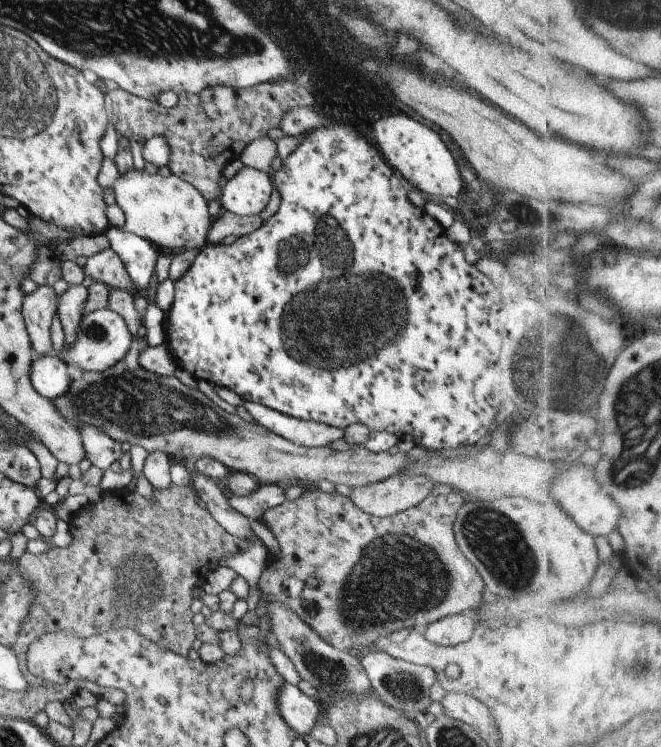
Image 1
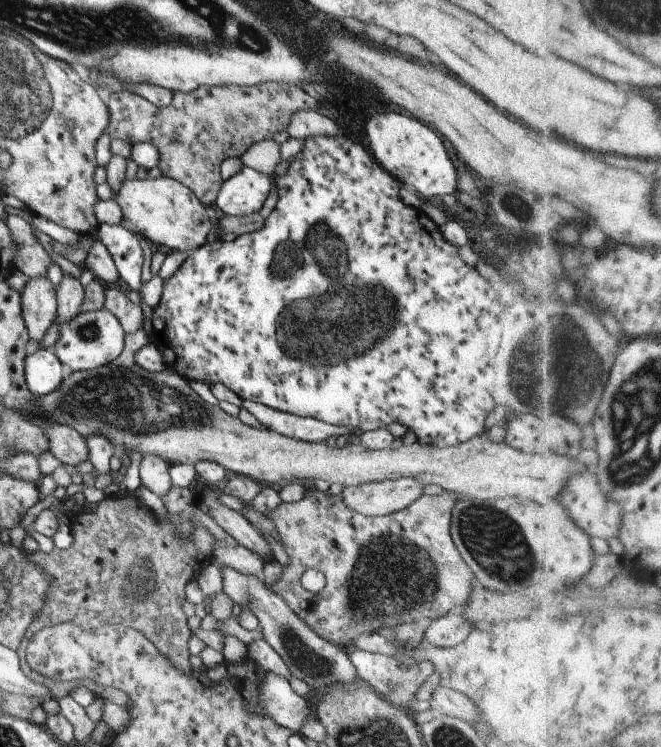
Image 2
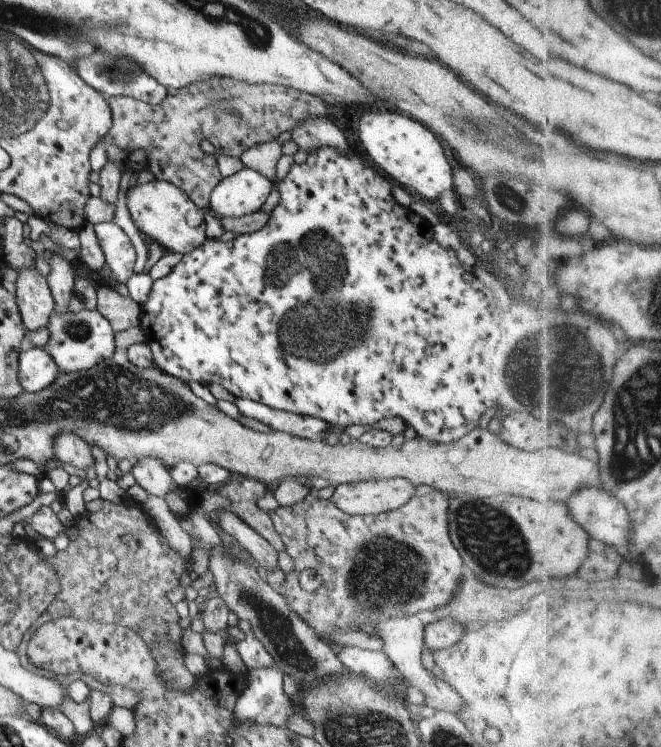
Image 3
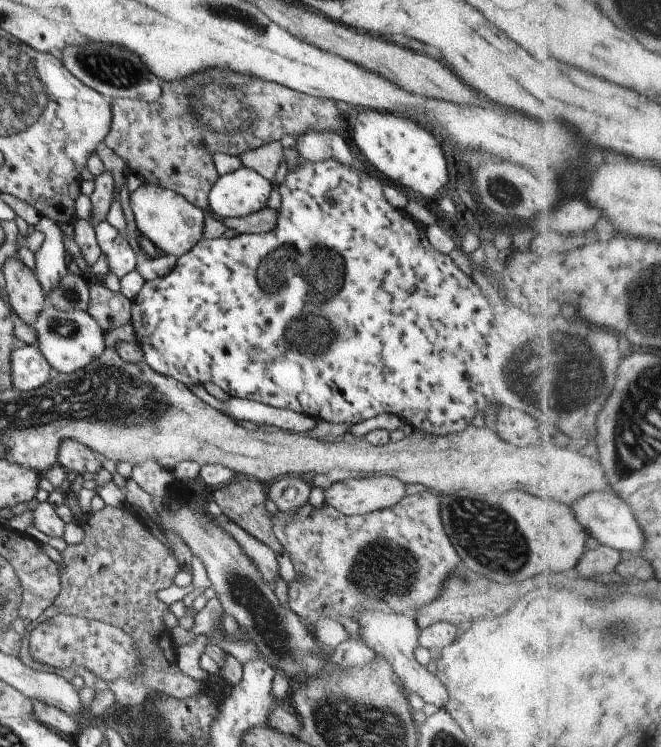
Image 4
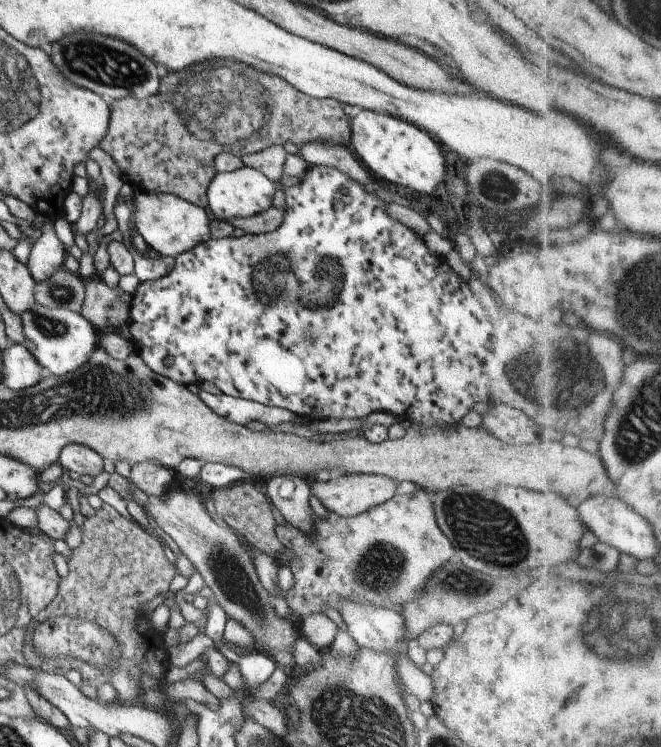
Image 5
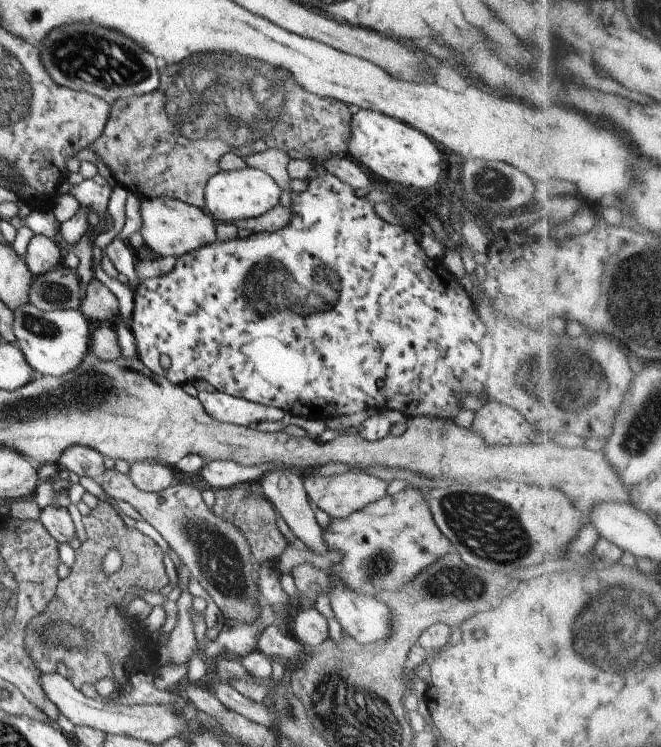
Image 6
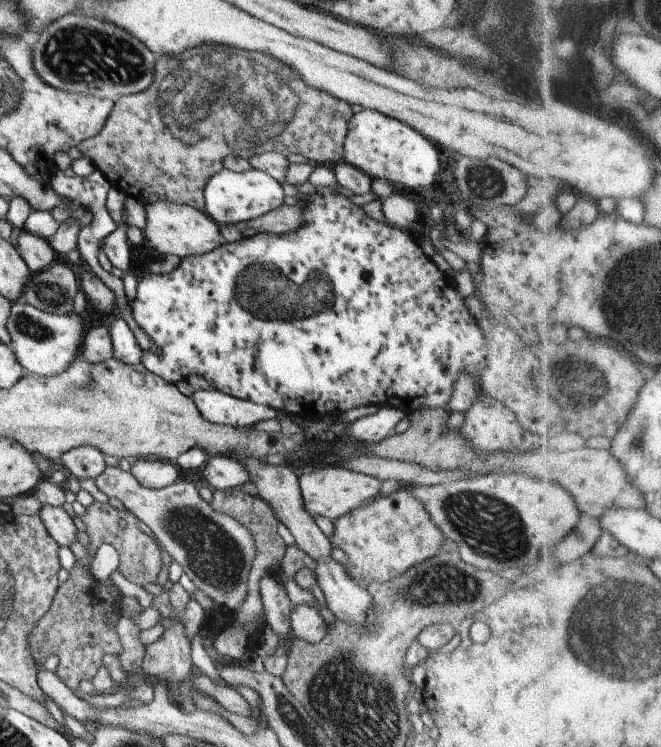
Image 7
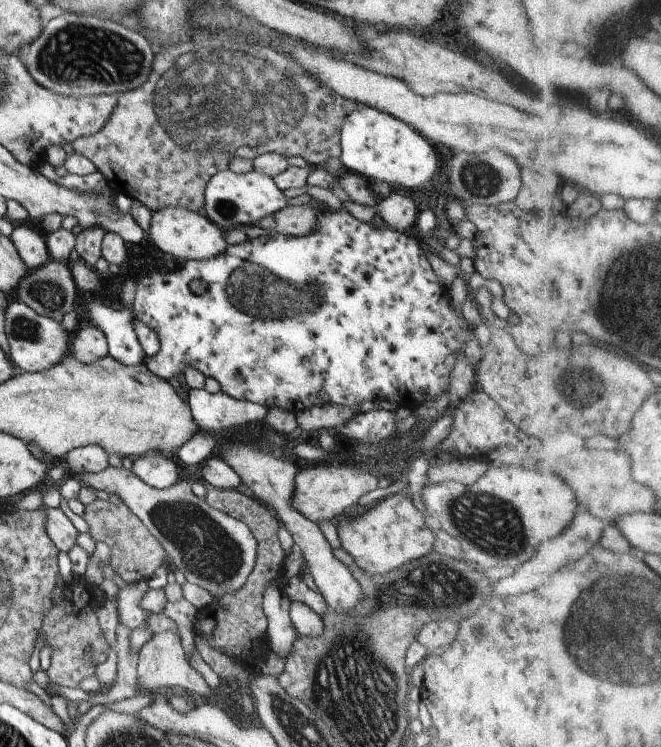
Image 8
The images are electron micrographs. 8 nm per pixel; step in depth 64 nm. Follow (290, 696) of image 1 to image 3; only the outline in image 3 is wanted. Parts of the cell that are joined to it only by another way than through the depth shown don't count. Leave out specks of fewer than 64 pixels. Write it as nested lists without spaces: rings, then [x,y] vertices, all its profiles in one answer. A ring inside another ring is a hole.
[[[256,668],[247,670],[246,688],[236,700],[234,722],[256,722],[256,724],[272,724],[287,727],[288,718],[295,712],[292,698],[284,692],[284,677],[281,670],[273,668]]]

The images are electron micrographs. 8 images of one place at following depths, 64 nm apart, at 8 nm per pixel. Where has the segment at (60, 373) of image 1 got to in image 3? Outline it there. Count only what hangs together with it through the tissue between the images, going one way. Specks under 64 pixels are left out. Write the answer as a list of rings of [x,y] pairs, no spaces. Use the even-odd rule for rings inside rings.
[[[43,347],[30,348],[18,354],[18,380],[24,391],[42,392],[58,376],[58,366]]]

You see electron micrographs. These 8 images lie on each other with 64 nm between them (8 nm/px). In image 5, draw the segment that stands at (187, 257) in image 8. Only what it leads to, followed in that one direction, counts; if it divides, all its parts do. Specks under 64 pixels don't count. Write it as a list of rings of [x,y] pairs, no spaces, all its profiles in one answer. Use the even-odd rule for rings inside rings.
[[[136,189],[133,194],[134,224],[150,247],[162,257],[176,258],[183,252],[192,250],[200,242],[210,239],[212,216],[207,209],[190,204],[187,200],[168,192],[146,192]]]

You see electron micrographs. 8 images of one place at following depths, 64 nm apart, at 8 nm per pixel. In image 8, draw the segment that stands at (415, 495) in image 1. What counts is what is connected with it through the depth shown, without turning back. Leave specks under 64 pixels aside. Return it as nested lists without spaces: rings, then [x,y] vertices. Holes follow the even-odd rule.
[[[303,463],[294,482],[294,502],[292,506],[301,512],[308,520],[319,523],[321,520],[336,521],[359,499],[378,487],[379,478],[368,470],[360,470],[356,466],[324,466],[319,463]]]

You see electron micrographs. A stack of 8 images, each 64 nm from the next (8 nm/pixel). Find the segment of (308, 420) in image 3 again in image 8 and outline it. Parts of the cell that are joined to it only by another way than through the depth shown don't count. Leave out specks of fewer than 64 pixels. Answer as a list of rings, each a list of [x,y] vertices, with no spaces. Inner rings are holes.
[[[204,388],[190,390],[188,406],[190,406],[194,422],[198,424],[198,430],[192,434],[192,438],[188,442],[184,442],[177,450],[178,460],[186,464],[186,466],[199,466],[204,460],[208,459],[210,454],[212,455],[212,450],[219,445],[218,436],[221,433],[266,420],[268,410],[270,410],[268,406],[250,401],[236,400],[222,391],[211,393]]]

